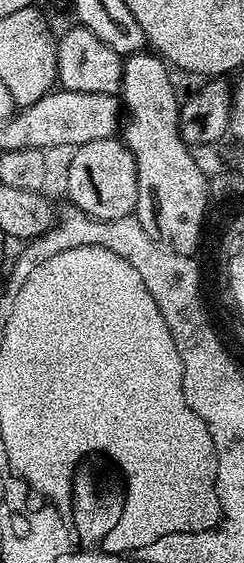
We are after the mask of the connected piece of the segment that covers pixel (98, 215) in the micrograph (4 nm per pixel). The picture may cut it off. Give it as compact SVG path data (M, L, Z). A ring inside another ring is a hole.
M119 136L110 139L94 139L94 143L82 143L71 150L72 158L68 161L68 197L79 212L99 221L117 221L133 216L138 203L138 171L136 160L128 146Z

